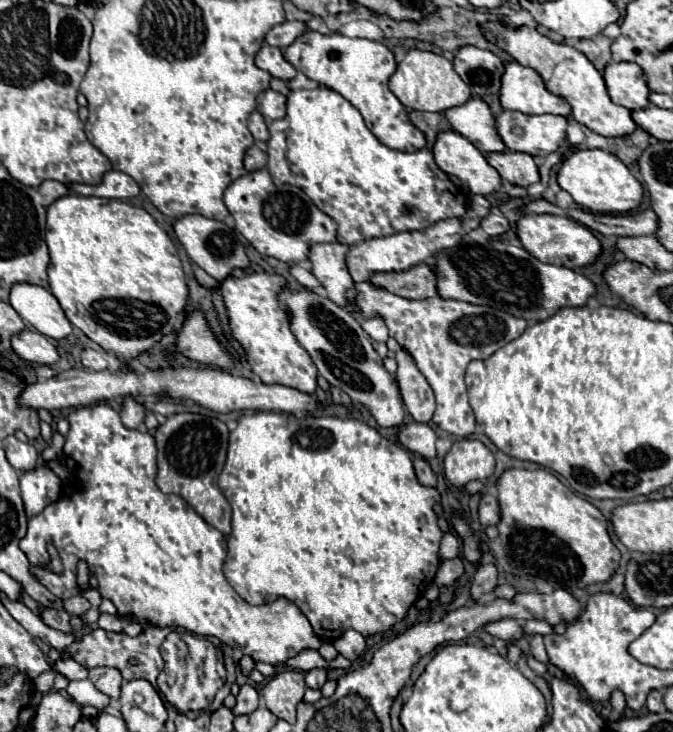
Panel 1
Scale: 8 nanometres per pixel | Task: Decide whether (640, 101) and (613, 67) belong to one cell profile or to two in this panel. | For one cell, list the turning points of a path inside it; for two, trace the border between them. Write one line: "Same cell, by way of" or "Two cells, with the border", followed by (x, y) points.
Same cell, by way of (618, 82)

